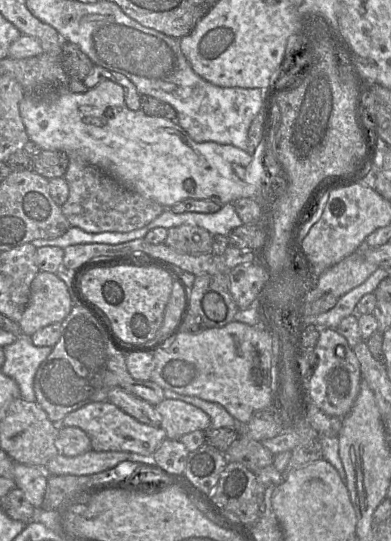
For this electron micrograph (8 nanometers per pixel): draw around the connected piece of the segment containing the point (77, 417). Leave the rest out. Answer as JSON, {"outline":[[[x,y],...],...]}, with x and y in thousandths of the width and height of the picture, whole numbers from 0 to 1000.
{"outline":[[[276,739],[225,745],[174,763],[159,774],[156,787],[194,787],[215,795],[243,834],[320,834],[381,843],[425,810],[425,797],[412,787],[361,782]]]}

